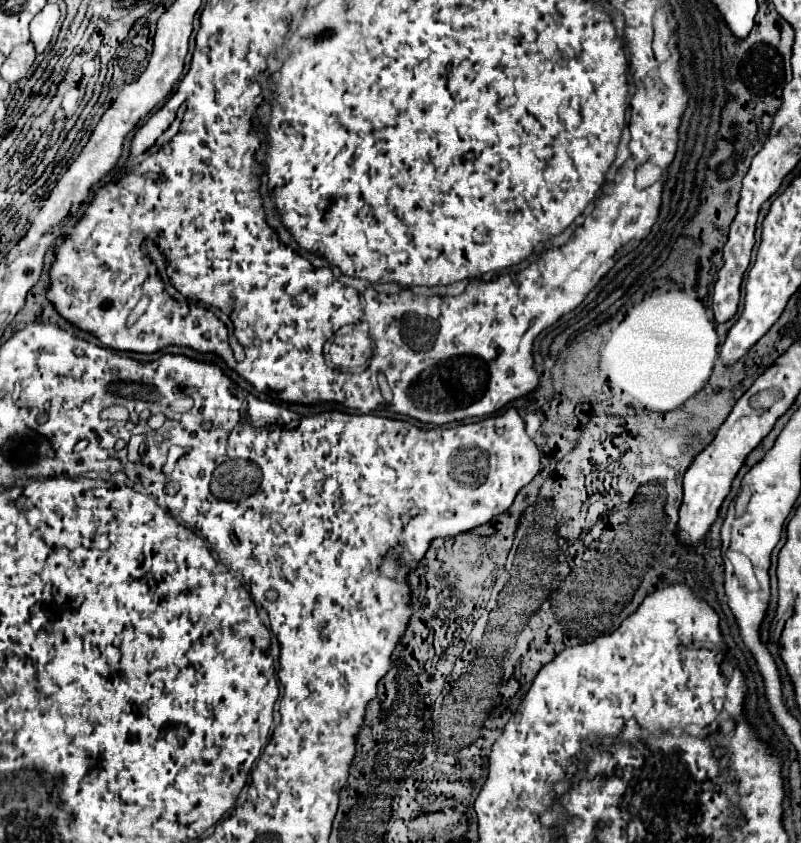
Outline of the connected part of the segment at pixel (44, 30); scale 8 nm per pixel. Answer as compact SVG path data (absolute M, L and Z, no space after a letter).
M46 4L42 8L40 14L34 16L34 20L30 22L30 40L36 48L36 54L42 54L48 46L48 42L52 40L54 28L58 24L60 18L60 10L56 4Z

